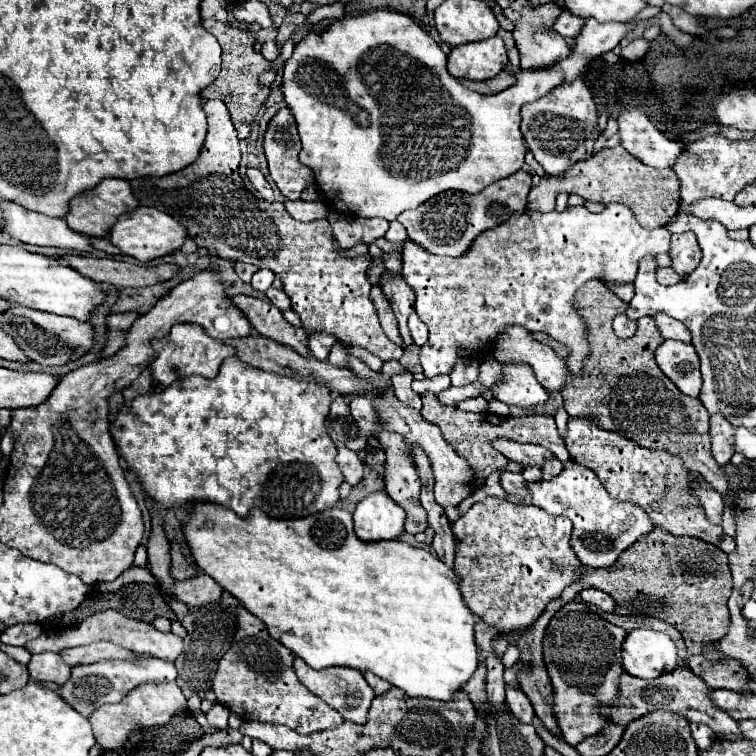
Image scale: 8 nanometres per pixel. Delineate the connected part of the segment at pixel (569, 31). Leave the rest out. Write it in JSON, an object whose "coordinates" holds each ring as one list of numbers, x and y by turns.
{"coordinates":[[564,9,564,11,558,15,558,19,556,19,556,23,554,23,552,27,554,27,554,31,560,33,562,37,574,39,574,37,580,33,582,23,584,23,584,19,576,17,576,15,572,15,572,13,568,13,568,11]]}

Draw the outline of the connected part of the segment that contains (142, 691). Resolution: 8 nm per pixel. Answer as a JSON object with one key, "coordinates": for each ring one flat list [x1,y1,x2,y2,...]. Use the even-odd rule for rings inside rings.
{"coordinates":[[142,683,132,689,120,703,104,705,94,711,90,723,96,741,104,749,118,749,122,743,126,743,126,735,130,731,164,725,172,715,178,715,182,711,186,711,186,697,176,683]]}

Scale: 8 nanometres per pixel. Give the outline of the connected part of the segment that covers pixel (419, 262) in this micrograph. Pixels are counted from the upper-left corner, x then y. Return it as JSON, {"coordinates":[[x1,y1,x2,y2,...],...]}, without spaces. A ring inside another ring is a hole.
{"coordinates":[[610,203,598,215,590,213,586,207,568,207,566,211,526,211,522,215,512,215,508,223,482,233,474,243,468,255,460,259,436,257,424,253,412,241,404,243,404,269,402,275,406,283,416,293,416,313,422,317,430,331,430,343,422,347,420,365,426,377,450,373,458,357,478,359,482,351,490,351,496,335,508,325,522,325,528,331,550,333,556,341,570,347,568,365,574,375,580,373,584,357,588,357,588,343,584,343,584,321,580,321,576,309,572,307,574,293,590,279,604,277,612,283,632,283,636,277,638,261,652,253,670,251,670,233,666,227,644,229,632,211,626,205]]}

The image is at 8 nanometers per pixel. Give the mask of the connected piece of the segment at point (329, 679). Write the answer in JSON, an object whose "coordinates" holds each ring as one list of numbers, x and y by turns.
{"coordinates":[[300,657,294,659,294,669,296,669,296,675,298,675,300,683,306,685,314,695,318,695,330,707,334,707,344,719,354,721,354,723,366,723,368,709,370,709,370,703,374,699,374,691,366,683,366,679,360,671,348,669,348,667,328,667,328,669,316,671,316,669,308,667]]}

